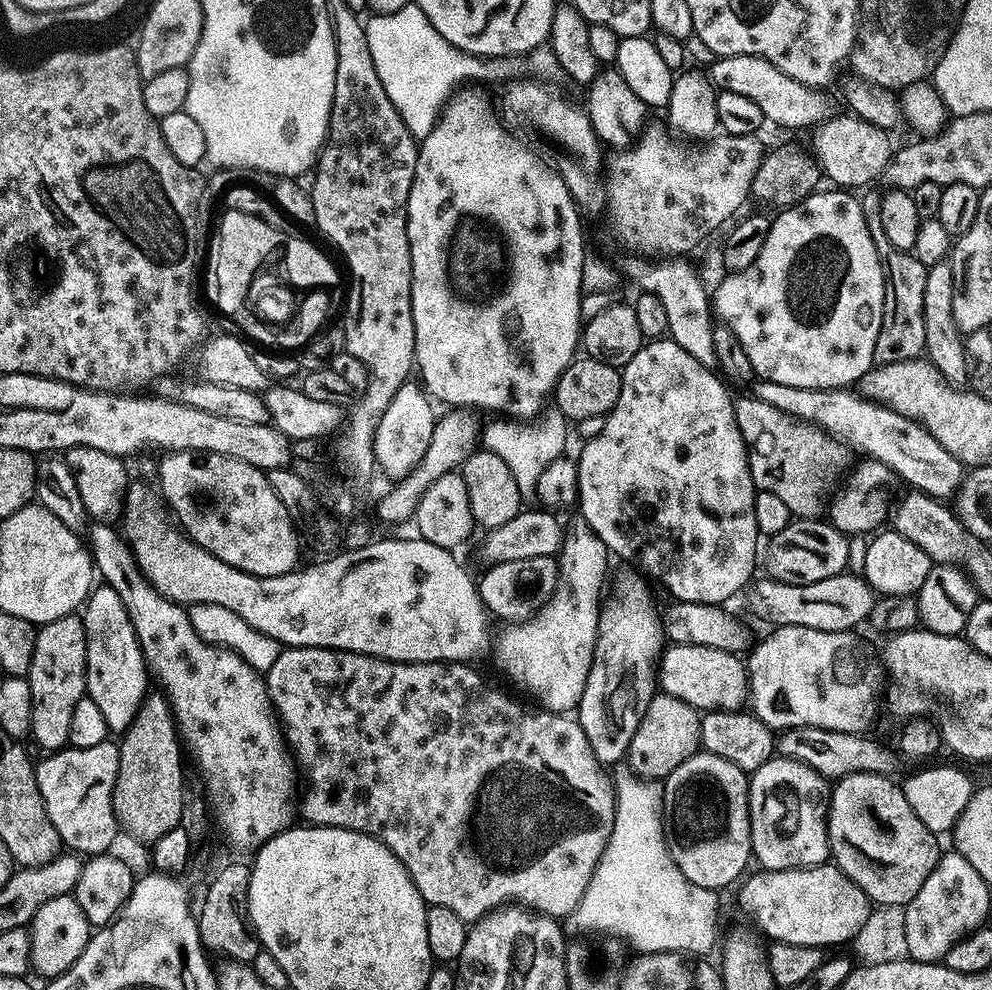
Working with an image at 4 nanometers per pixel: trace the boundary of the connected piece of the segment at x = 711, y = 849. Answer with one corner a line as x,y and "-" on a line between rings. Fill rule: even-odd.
703,750
664,777
664,837
678,870
682,870
690,882
703,888
721,890
727,884
735,885
745,875
744,867
748,860
750,864
753,859
748,782
749,777
741,768
734,766
734,762
726,762
726,758
718,758

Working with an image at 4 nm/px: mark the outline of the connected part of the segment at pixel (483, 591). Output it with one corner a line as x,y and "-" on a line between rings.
550,556
538,558
522,558
501,564
492,564
484,577
479,577
480,597
484,599
484,607
493,617
501,616
512,622
527,622
536,613
544,609
544,605
556,593
560,578
557,561

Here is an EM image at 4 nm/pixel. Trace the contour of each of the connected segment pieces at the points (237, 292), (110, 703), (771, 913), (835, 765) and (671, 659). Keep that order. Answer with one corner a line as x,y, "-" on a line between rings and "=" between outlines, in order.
225,211
223,215
216,228
216,245
210,248
212,273
208,276
208,296
216,303
218,311
236,312
243,306
252,288
252,279
264,259
281,247
282,233
274,230
274,226
266,226
262,218
254,218
254,214
=
107,586
93,587
83,605
82,619
88,659
86,694
98,705
98,710
102,710
109,733
123,734
150,688
150,668
144,659
144,651
140,649
136,627
130,622
130,614
126,614
126,606
122,606
122,598
=
832,862
781,872
756,870
750,876
739,885
740,908
772,942
781,940
815,948
844,944
847,940
849,943
865,926
867,916
874,909
868,895
=
786,728
775,737
774,752
777,757
797,760
825,778
849,776
855,772
873,772
879,776
895,773
898,756
884,744
871,740
868,734
835,732
825,728
=
672,644
665,647
658,660
658,684
663,695
678,698
697,710
738,712
750,696
745,661
739,655
710,646

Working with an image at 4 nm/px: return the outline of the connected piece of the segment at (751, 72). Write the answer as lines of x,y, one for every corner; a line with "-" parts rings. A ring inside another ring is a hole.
722,56
713,61
712,69
706,72
713,88
750,98
750,102
756,103
758,110
762,110
769,125
810,130
829,119
828,100
823,91
794,82
794,78
782,74
782,70
778,70
778,66
774,66
769,60
757,56

